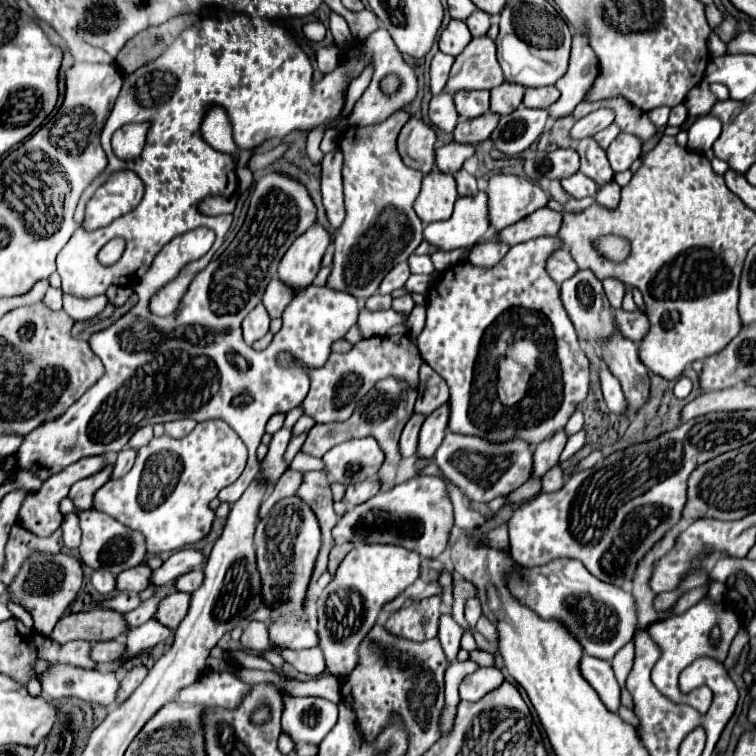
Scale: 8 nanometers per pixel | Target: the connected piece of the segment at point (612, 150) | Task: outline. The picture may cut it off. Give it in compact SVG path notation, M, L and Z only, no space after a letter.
M619 133L617 139L611 143L611 147L607 149L607 157L615 173L627 171L631 163L639 157L639 153L641 153L641 139L637 139L637 135L631 133Z

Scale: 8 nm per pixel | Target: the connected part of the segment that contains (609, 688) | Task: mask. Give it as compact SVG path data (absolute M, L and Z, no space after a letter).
M583 655L581 663L579 663L579 671L585 677L585 681L597 691L597 695L605 703L605 707L609 711L617 713L617 709L621 705L619 703L619 685L613 675L611 663L597 659L597 657Z

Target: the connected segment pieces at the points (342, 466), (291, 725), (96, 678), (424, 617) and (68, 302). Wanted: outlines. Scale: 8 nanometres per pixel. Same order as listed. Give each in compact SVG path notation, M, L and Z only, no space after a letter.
M373 437L351 439L327 451L323 455L323 463L333 481L349 485L375 477L383 463L383 451Z
M285 697L283 729L295 743L315 743L333 729L337 723L337 705L319 697Z
M37 661L33 671L43 685L43 691L53 699L59 697L79 697L83 701L93 701L101 705L113 705L117 695L117 675L99 673L95 669L73 667L67 663L49 665L47 661Z
M429 597L391 613L385 621L385 629L395 637L405 637L413 641L433 639L439 629L439 615L441 597Z
M63 295L63 309L75 319L75 321L85 321L91 317L97 317L103 313L107 307L107 297L99 295L93 299L77 299L71 295Z

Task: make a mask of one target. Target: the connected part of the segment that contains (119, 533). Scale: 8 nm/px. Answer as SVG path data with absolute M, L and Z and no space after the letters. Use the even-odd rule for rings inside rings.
M93 509L93 511L81 511L77 513L81 519L81 529L83 529L83 541L79 547L81 559L83 563L87 563L91 569L105 569L113 575L119 575L125 569L133 569L137 565L141 565L147 557L147 549L145 549L145 535L129 529L121 523L117 523L113 517ZM117 537L117 541L113 541Z

